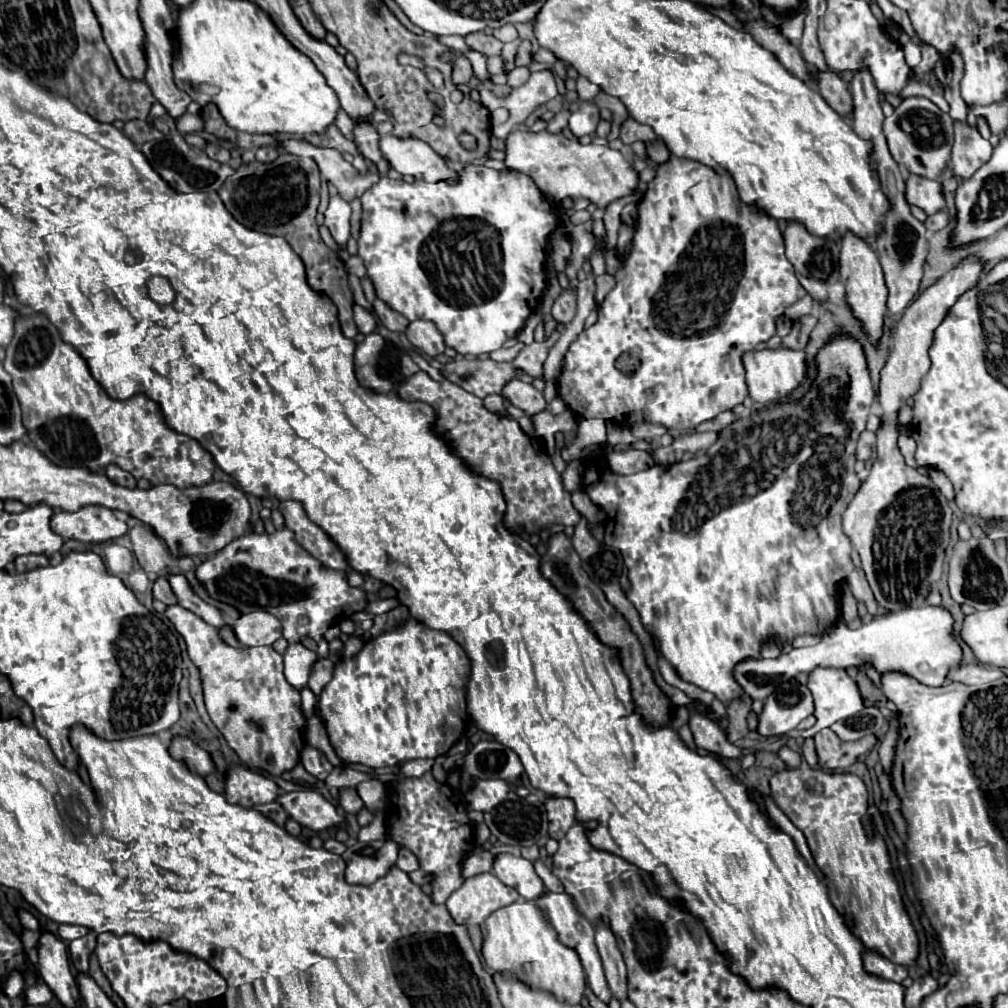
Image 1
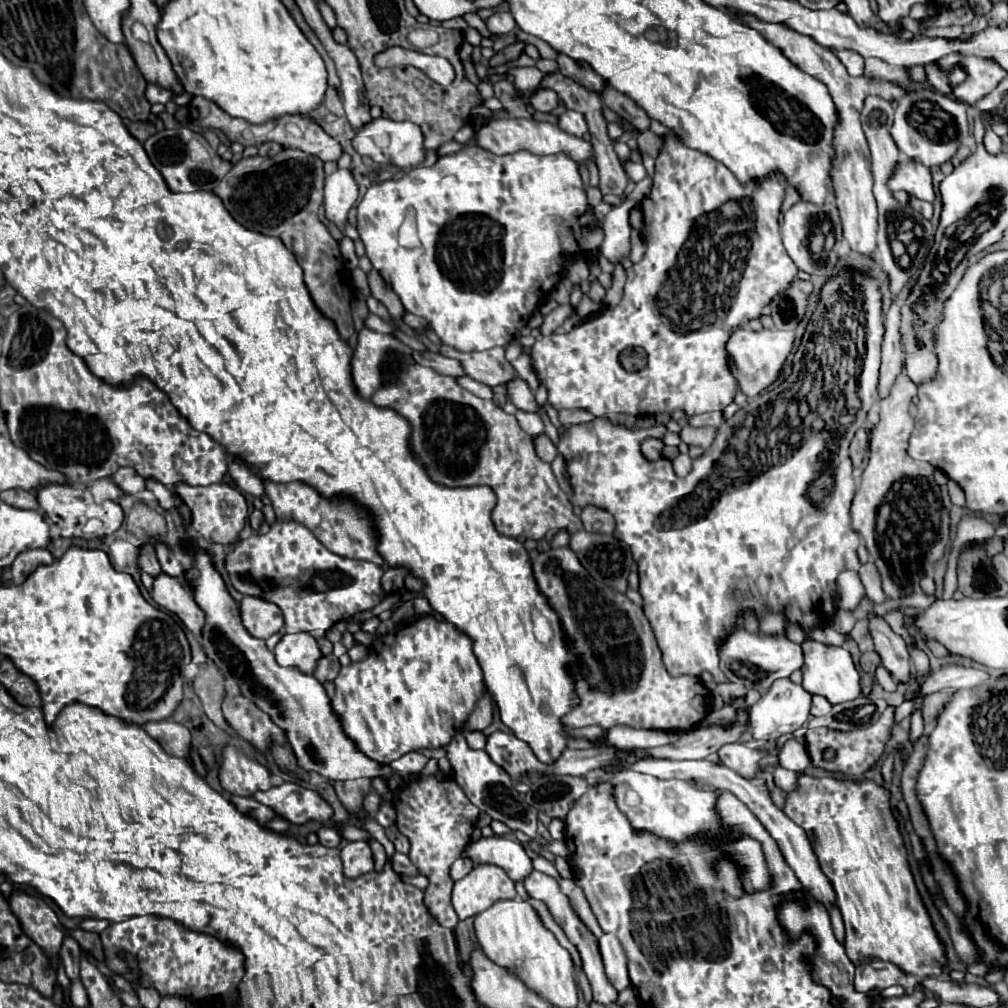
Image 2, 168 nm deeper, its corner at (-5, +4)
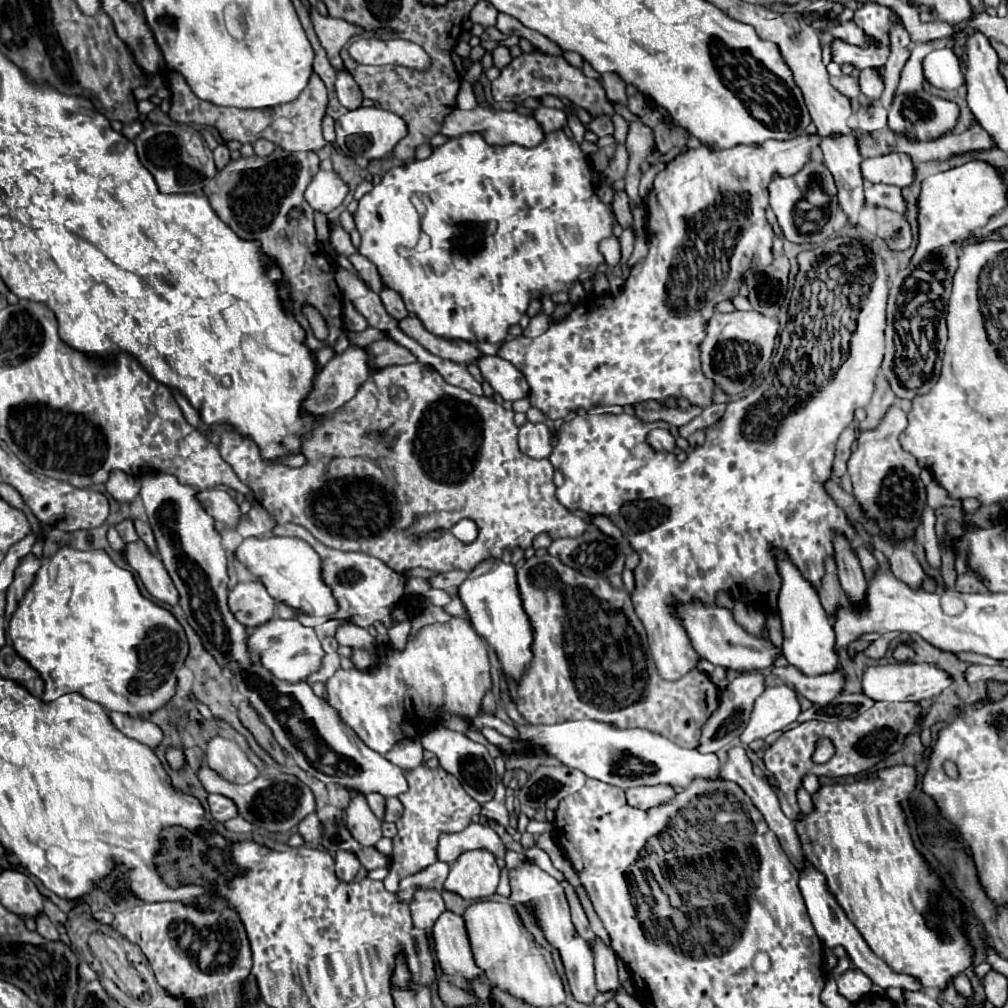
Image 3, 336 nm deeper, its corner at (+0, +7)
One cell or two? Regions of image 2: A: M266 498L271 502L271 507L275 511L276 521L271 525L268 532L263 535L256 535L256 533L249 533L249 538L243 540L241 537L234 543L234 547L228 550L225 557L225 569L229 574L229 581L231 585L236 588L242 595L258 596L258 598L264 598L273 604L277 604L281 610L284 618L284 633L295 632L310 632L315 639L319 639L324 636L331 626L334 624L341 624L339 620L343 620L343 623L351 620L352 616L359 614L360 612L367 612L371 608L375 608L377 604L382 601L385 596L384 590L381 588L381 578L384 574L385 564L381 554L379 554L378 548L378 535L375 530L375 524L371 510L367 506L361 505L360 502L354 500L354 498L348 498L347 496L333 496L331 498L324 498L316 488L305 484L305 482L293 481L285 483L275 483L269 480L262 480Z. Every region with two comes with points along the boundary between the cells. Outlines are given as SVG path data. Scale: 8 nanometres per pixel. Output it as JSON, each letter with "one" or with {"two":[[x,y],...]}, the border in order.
{"A":{"two":[[276,521],[289,519],[298,521],[334,553],[345,557],[373,561],[382,565]]}}

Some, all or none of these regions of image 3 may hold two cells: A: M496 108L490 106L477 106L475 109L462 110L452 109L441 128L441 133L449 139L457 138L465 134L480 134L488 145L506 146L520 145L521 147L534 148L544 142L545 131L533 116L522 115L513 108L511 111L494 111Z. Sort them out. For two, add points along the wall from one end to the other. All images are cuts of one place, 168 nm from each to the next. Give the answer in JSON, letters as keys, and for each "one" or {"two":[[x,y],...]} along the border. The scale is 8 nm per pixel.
{"A":"one"}

